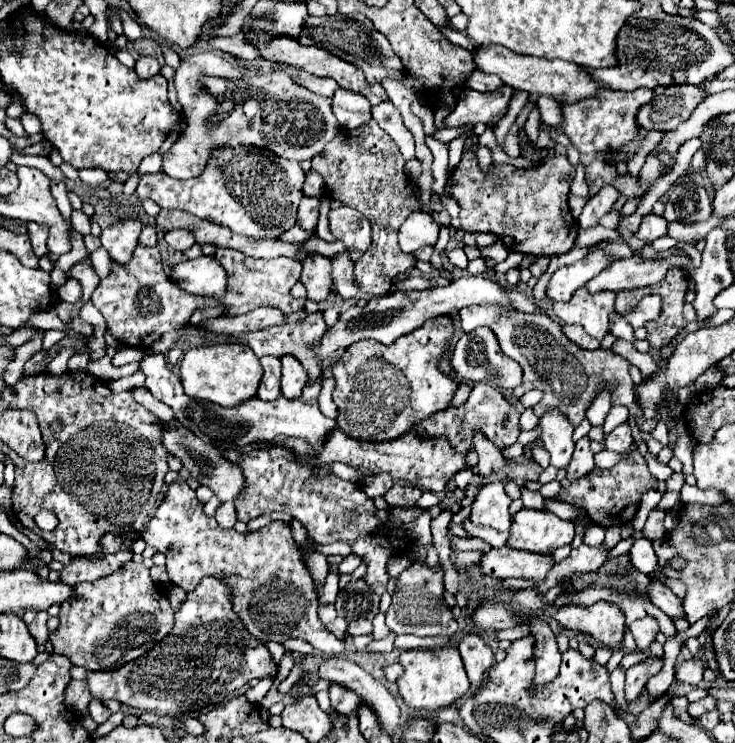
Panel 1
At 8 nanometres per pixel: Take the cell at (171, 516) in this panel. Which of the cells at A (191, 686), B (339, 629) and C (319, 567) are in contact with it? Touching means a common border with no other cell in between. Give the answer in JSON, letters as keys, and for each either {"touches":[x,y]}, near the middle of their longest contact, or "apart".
{"A":{"touches":[232,605]},"B":{"touches":[334,634]},"C":{"touches":[309,572]}}

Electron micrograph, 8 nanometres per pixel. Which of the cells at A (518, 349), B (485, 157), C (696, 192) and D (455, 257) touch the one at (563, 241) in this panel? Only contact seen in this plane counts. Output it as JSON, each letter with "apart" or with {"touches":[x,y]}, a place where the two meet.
{"A":"apart","B":{"touches":[480,166]},"C":"apart","D":"apart"}

